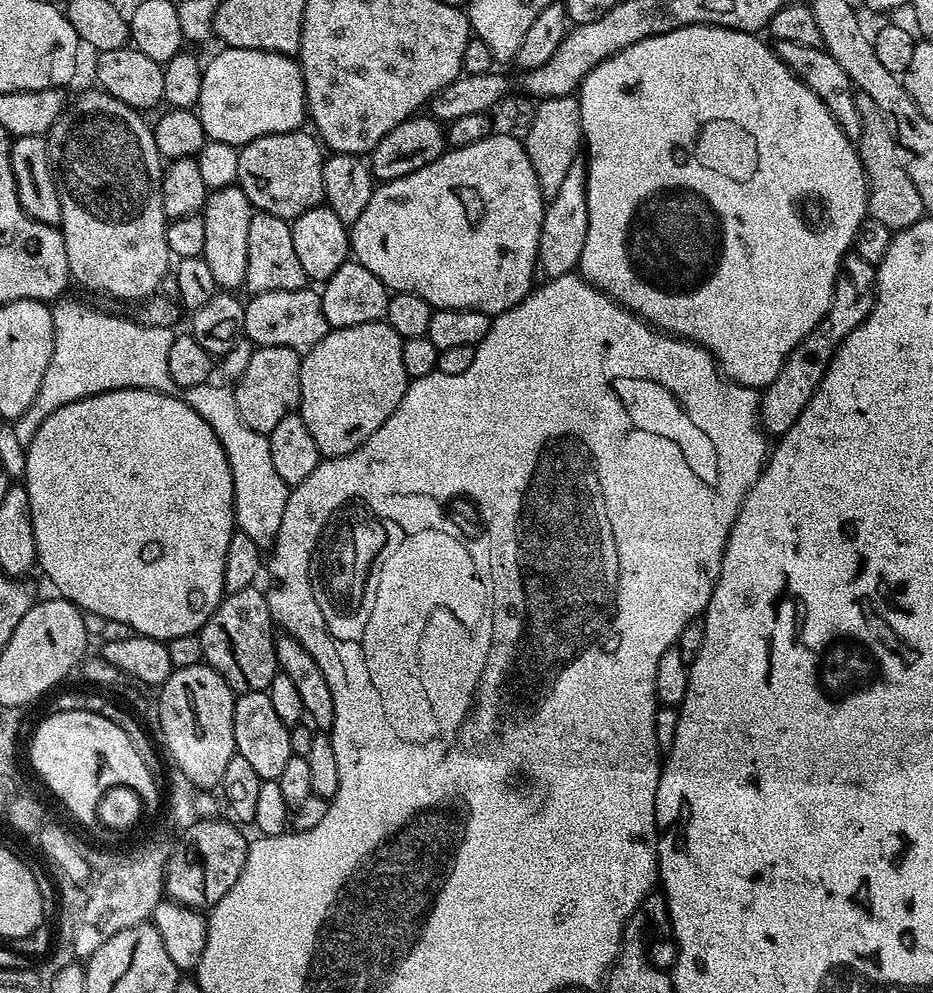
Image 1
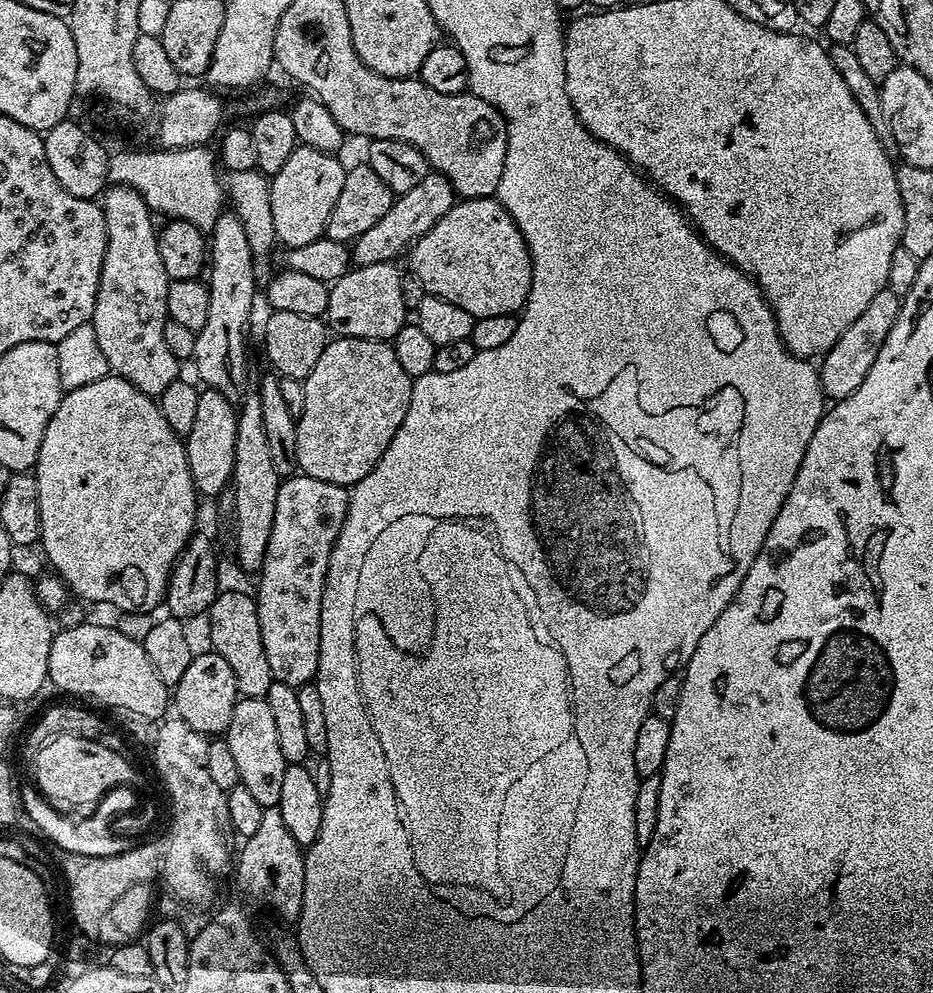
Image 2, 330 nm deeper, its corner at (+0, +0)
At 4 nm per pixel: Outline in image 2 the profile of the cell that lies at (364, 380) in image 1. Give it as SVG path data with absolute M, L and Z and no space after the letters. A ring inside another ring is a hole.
M341 336L329 339L326 350L322 350L322 358L314 370L303 381L306 390L306 406L296 421L298 430L298 462L297 469L310 478L318 478L322 482L334 482L351 486L358 483L386 454L386 446L398 434L398 426L402 426L402 418L406 418L406 410L410 406L413 377L402 370L398 363L398 354L394 354L391 343L387 340L367 340L366 338L350 338Z

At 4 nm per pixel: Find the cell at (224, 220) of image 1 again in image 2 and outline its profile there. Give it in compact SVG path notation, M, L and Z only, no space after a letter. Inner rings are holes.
M245 391L236 421L238 434L234 438L234 470L230 481L236 507L236 560L242 571L256 574L266 558L266 542L270 542L270 526L274 526L274 506L278 502L282 478L278 470L274 470L274 461L270 455L259 391Z

